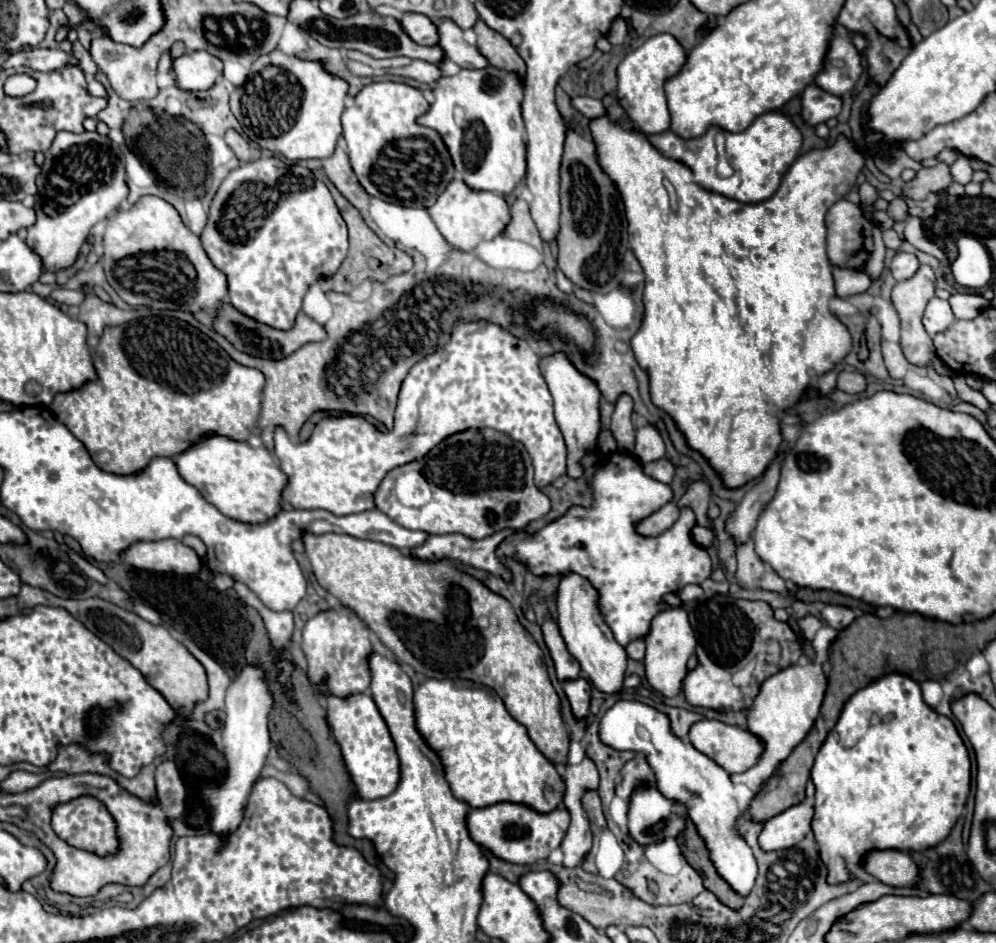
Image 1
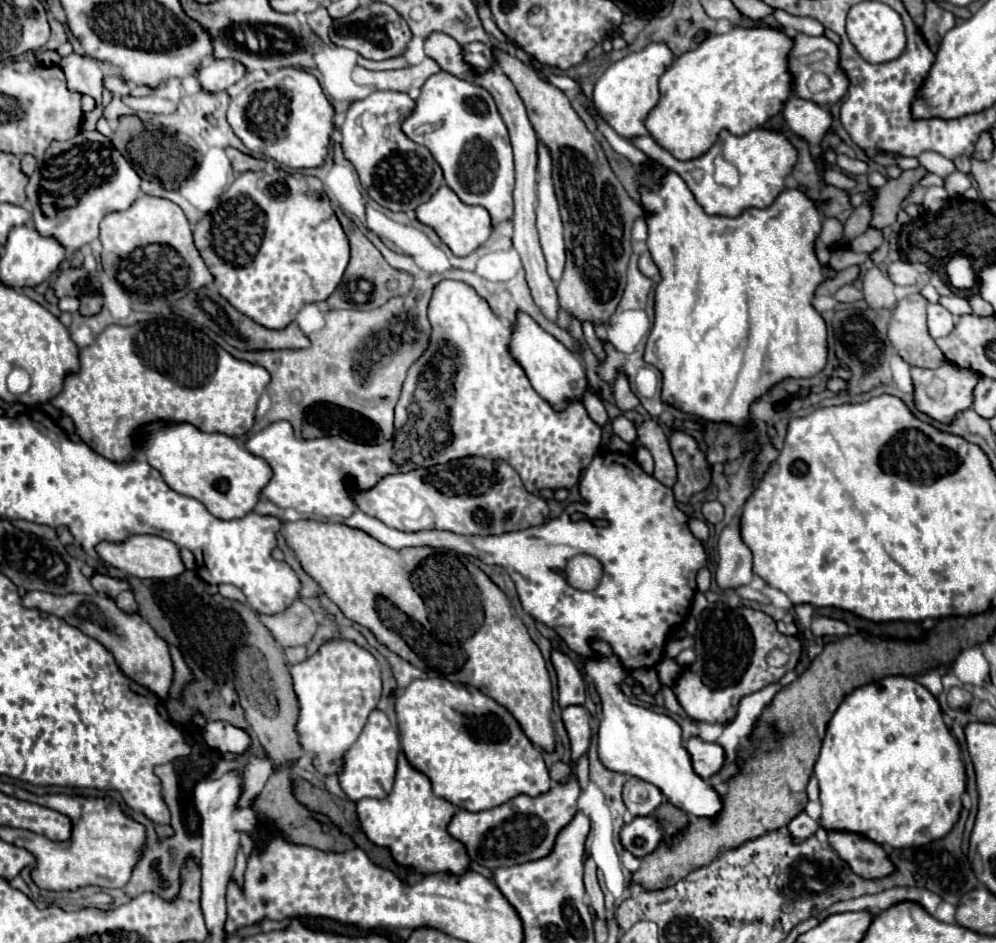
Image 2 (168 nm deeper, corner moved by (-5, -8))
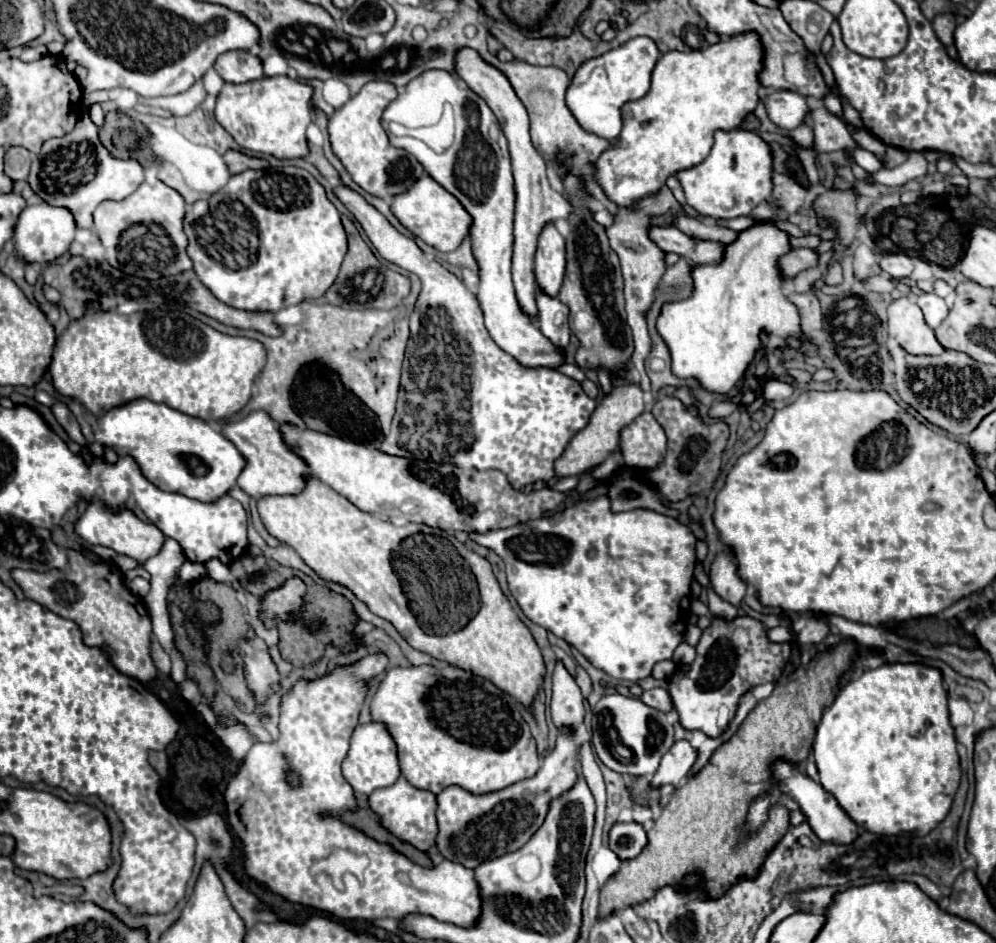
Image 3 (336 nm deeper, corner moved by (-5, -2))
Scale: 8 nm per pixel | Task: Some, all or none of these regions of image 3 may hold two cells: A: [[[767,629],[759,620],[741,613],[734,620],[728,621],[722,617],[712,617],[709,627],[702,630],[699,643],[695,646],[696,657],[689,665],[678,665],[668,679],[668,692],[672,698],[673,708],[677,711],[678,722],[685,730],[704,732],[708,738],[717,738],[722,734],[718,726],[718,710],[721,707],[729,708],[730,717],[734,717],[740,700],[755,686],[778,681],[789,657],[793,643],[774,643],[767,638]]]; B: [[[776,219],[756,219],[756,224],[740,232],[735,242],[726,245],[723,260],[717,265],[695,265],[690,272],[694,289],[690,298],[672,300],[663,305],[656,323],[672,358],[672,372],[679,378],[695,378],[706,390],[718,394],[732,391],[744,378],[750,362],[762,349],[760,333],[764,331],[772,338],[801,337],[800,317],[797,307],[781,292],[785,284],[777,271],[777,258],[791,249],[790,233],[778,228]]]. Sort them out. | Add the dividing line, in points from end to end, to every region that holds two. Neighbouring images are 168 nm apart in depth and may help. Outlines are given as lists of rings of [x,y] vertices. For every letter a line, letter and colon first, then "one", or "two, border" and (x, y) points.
A: one
B: one

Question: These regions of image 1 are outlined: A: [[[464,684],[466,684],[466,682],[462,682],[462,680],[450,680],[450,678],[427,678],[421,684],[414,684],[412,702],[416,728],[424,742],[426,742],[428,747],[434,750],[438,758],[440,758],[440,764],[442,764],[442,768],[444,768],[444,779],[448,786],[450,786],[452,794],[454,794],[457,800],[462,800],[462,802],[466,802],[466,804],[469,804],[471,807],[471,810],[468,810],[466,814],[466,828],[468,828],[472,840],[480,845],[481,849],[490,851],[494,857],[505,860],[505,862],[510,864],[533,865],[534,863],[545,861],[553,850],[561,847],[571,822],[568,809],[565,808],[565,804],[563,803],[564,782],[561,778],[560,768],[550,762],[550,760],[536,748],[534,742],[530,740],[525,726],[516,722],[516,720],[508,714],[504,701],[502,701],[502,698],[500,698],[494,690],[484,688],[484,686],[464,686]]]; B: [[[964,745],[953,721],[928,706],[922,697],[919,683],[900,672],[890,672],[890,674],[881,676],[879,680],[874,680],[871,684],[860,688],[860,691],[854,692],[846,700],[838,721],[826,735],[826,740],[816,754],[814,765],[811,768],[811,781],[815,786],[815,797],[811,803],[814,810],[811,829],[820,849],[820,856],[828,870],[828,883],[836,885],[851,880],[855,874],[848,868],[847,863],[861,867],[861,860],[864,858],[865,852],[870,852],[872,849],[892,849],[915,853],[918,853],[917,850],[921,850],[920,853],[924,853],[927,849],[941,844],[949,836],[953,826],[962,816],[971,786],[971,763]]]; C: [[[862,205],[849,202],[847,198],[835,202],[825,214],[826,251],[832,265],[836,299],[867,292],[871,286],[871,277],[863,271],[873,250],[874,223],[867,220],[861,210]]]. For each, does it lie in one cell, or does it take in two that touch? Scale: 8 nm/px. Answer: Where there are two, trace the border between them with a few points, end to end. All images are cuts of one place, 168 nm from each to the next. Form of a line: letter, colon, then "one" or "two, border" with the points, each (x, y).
A: two, border (562, 803), (545, 812), (525, 803), (513, 801), (497, 801), (483, 807), (471, 808)
B: one
C: two, border (832, 265), (850, 269), (859, 268), (861, 270)

